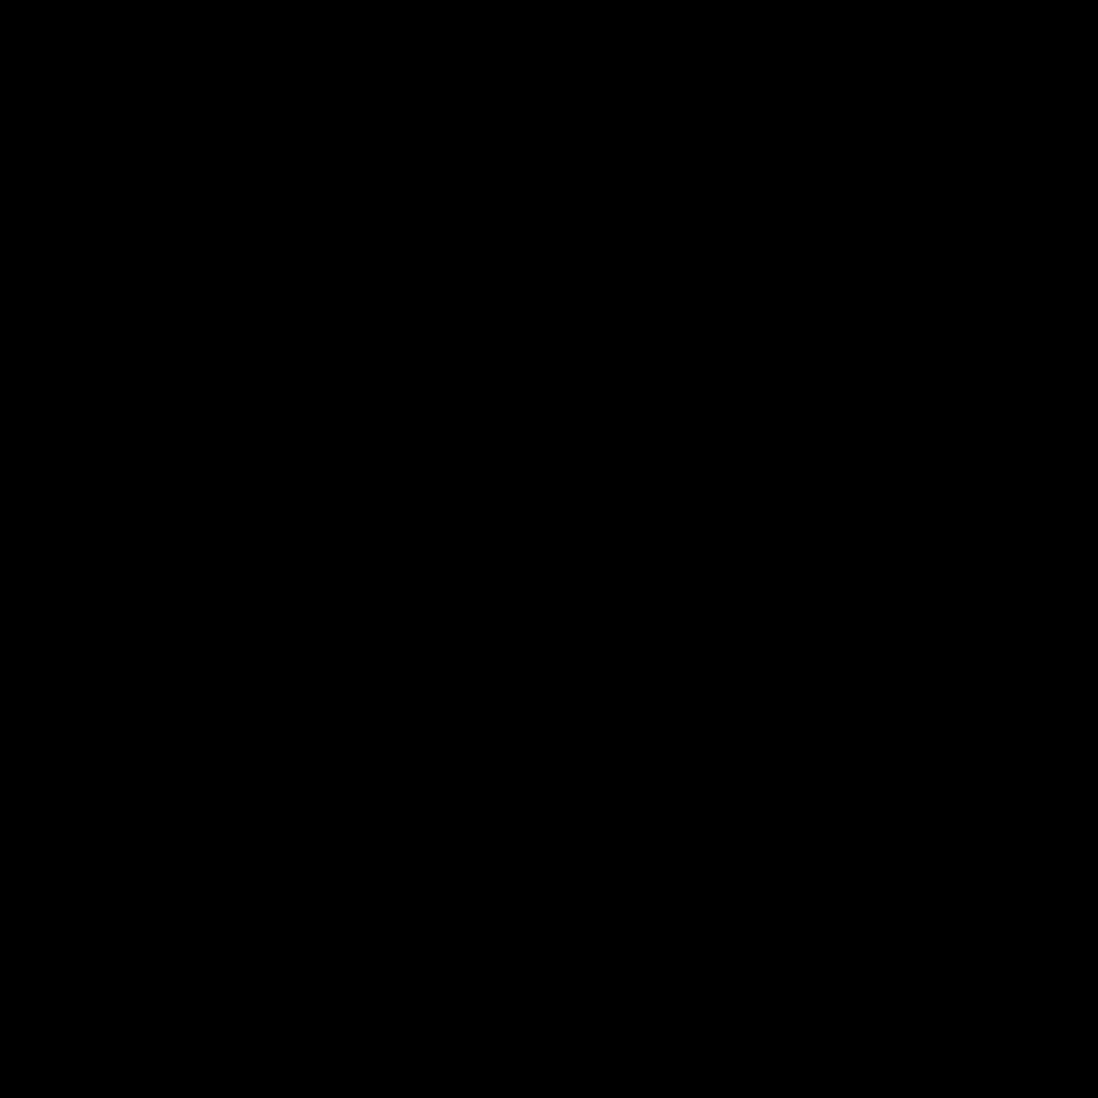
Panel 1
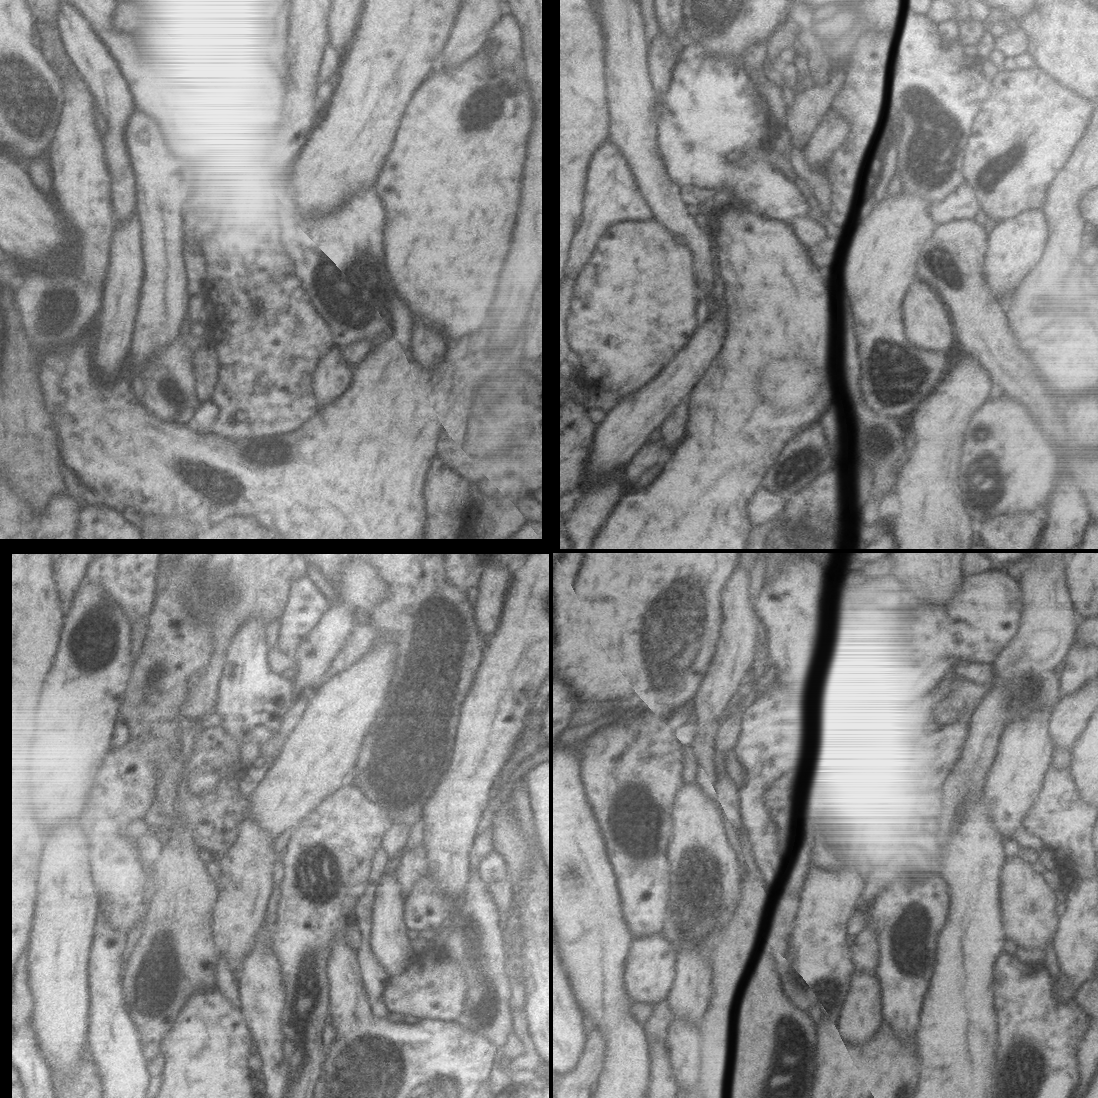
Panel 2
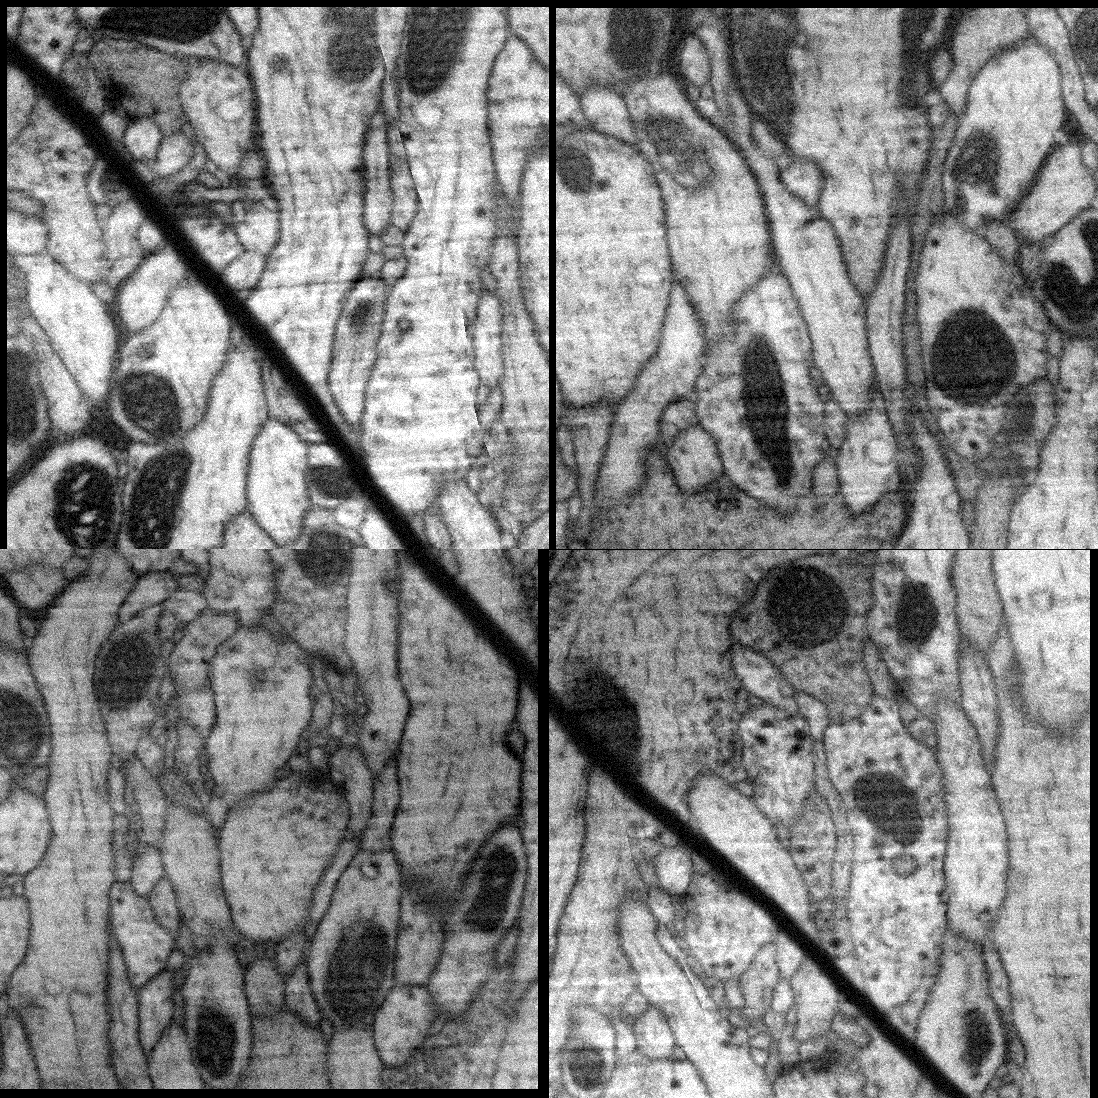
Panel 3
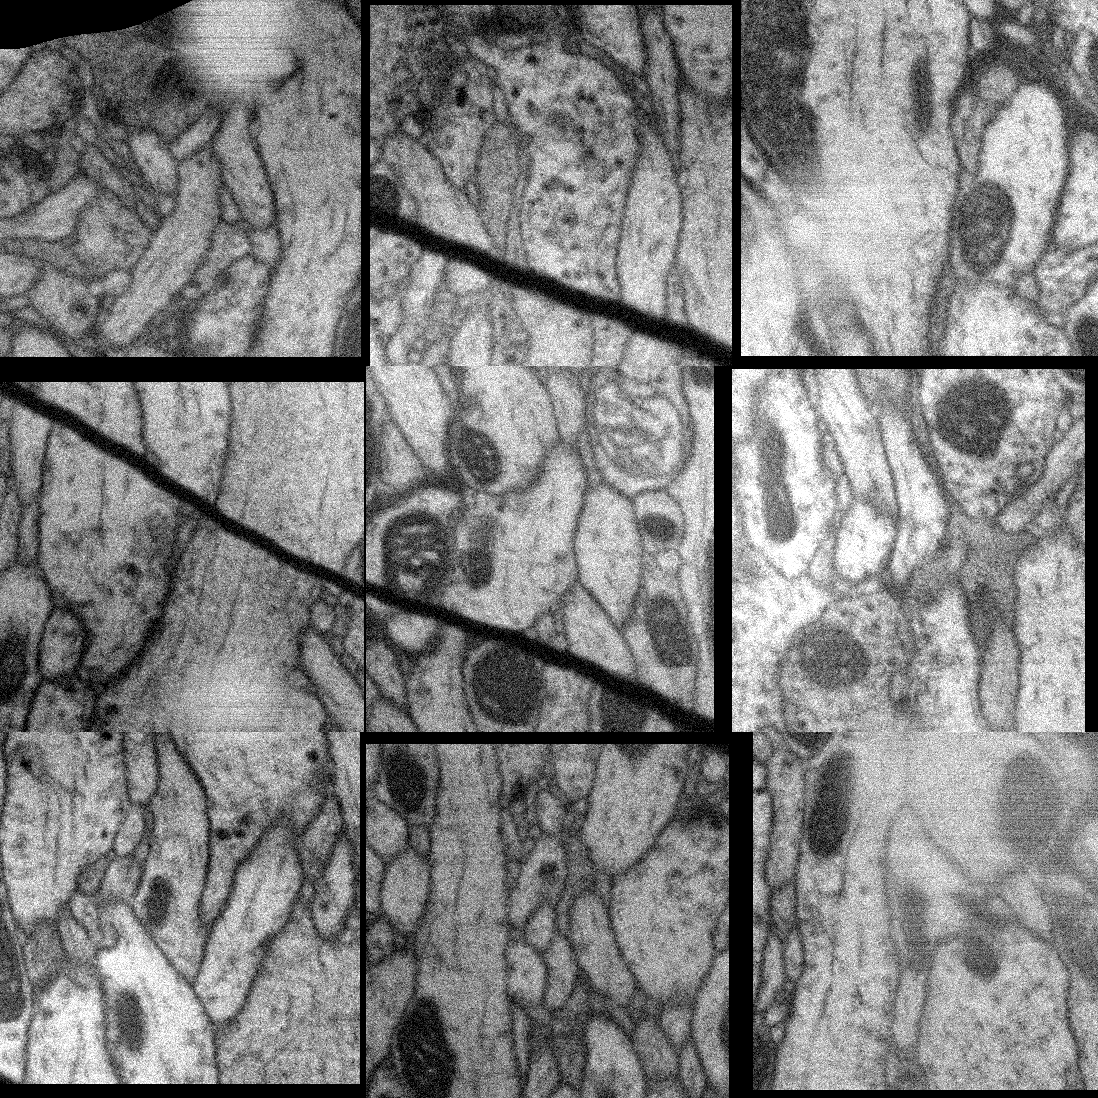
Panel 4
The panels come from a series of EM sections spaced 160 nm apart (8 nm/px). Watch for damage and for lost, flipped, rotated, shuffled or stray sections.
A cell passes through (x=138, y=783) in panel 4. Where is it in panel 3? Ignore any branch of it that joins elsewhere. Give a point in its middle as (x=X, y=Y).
(x=488, y=357)

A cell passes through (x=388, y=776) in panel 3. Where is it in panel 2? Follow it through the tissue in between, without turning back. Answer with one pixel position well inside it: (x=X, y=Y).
(x=736, y=651)

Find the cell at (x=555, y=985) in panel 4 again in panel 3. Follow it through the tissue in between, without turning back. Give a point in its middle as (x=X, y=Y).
(x=162, y=898)

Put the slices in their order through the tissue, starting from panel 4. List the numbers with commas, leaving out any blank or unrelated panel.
4, 3, 2

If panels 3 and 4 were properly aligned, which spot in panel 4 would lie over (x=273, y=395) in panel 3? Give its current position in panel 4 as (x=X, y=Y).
(x=594, y=440)

